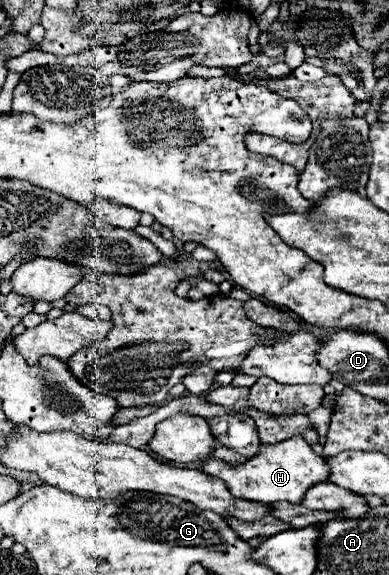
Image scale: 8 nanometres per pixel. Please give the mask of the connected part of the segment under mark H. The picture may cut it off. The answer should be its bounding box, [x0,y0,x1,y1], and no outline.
[203,436,329,504]

